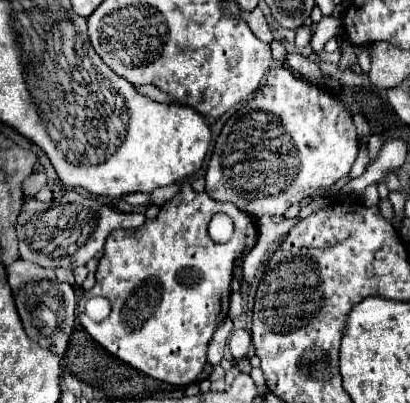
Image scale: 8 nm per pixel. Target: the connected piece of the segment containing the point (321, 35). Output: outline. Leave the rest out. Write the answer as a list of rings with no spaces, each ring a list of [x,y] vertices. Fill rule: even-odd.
[[[324,16],[322,22],[320,22],[320,24],[316,26],[316,30],[314,30],[314,36],[312,36],[312,42],[310,42],[312,52],[314,52],[314,54],[322,52],[324,44],[326,44],[330,38],[334,38],[334,36],[340,32],[340,28],[342,28],[340,20],[336,20],[334,16]]]

